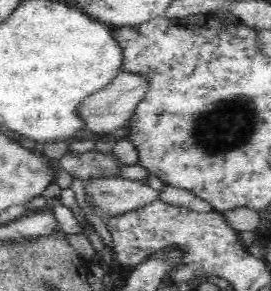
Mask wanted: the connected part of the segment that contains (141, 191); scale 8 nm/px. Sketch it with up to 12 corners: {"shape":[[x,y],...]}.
{"shape":[[90,178],[84,191],[112,217],[144,208],[160,191],[140,180]]}

